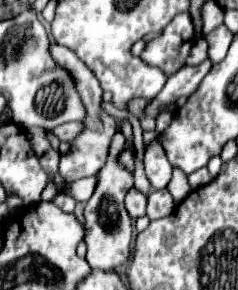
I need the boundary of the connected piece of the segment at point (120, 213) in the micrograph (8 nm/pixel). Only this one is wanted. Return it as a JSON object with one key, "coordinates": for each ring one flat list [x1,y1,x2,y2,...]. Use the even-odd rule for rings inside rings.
{"coordinates":[[116,135,112,139,112,149,110,149,110,161,104,165,104,169,98,173,98,185,90,201,86,203,84,209,84,229,86,229,86,261,90,263,92,269,100,271,114,271,120,265,126,265,130,259,130,241,132,241,132,217,126,213,124,207,124,195,126,191,134,185,132,173,128,173,118,161,118,153,124,149,124,135]]}

